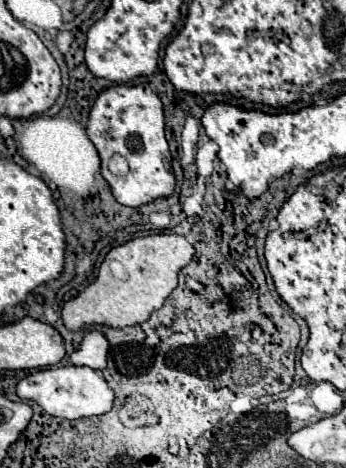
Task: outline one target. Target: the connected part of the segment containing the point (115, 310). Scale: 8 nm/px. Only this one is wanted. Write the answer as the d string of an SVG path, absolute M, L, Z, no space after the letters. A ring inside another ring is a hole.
M152 234L112 248L100 266L98 278L74 300L64 304L62 308L64 326L68 330L80 330L90 324L126 328L146 322L152 312L162 308L164 300L176 288L178 272L192 260L192 256L194 256L194 246L184 236L178 234ZM112 260L124 266L128 280L120 280L112 274L110 270Z

